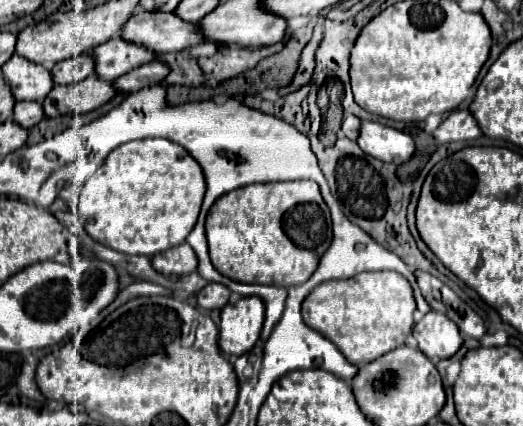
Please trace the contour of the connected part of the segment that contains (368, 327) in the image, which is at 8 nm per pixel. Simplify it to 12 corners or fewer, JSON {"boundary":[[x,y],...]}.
{"boundary":[[396,271],[320,283],[304,323],[354,365],[404,345],[412,287]]}

